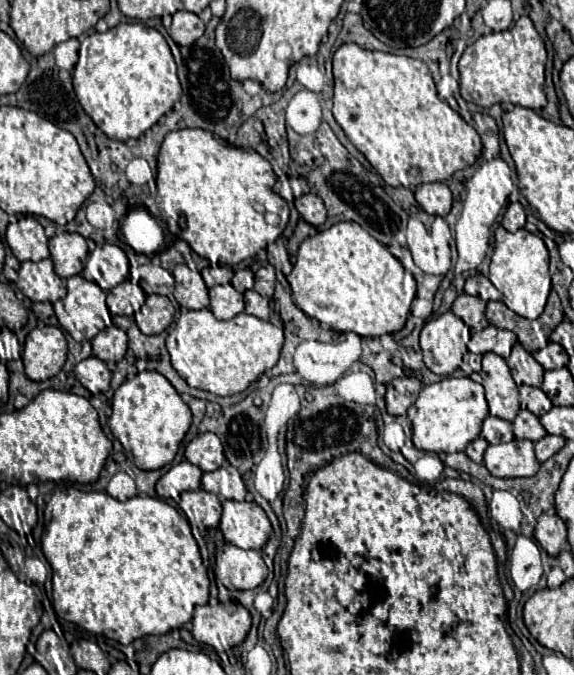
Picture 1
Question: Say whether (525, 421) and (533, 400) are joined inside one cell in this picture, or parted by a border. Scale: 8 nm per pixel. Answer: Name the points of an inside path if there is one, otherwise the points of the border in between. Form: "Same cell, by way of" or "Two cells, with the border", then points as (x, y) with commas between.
Two cells, with the border (521, 407), (528, 409), (529, 411), (531, 411), (531, 413), (534, 413), (535, 415), (537, 415), (537, 417), (540, 418)

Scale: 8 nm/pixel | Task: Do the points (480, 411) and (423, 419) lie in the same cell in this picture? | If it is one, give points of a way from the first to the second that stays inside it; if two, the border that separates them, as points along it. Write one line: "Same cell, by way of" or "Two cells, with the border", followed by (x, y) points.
Same cell, by way of (461, 406), (428, 406)

